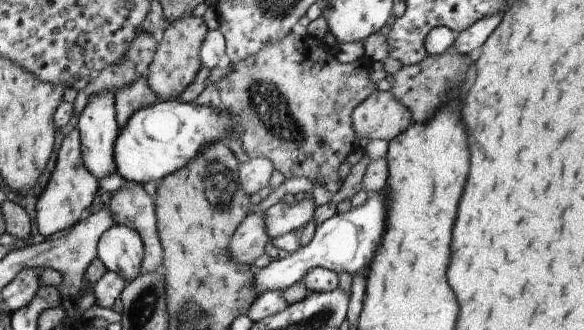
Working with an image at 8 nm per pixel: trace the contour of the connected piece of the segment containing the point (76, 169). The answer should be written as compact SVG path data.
M74 128L64 139L56 153L54 169L48 177L46 187L36 199L36 227L45 239L52 233L69 229L80 219L80 213L92 202L100 189L84 168L80 155L79 131Z

